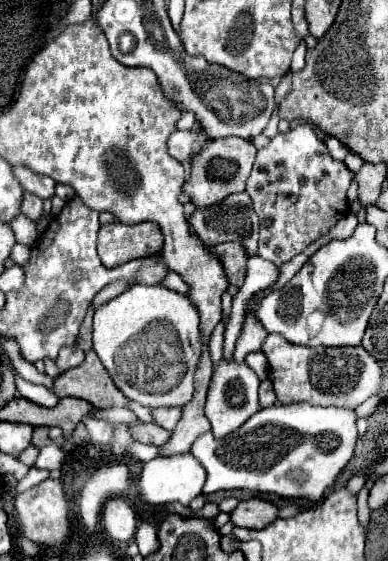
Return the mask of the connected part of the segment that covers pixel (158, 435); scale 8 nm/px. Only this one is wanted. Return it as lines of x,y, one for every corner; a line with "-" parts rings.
134,421
134,423
126,423
130,435
138,441
138,443
150,443
150,445
164,445
164,441
168,441
170,431
154,425
154,423
142,423
142,421

